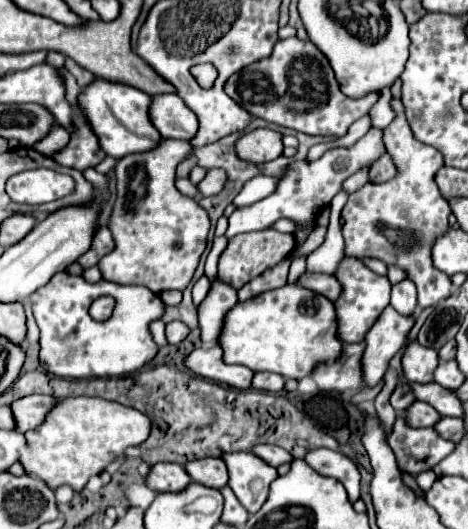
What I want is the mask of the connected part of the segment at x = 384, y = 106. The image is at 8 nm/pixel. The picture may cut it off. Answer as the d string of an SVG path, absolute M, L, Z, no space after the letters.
M391 86L384 88L381 92L381 97L374 108L370 110L370 116L372 116L372 126L376 128L386 128L392 120L394 120L394 112L390 108L391 100Z

